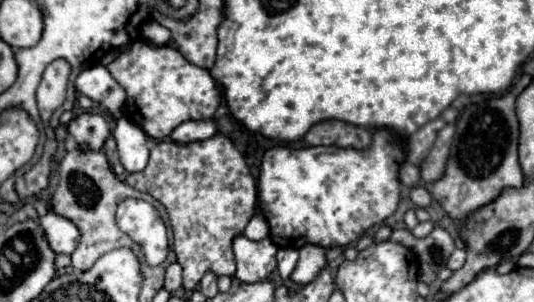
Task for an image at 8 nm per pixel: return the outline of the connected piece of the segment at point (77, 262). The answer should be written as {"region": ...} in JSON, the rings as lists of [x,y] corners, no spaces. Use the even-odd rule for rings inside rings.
{"region":[[[75,149],[63,157],[63,161],[59,163],[59,183],[57,183],[57,191],[53,195],[53,201],[51,201],[51,209],[53,209],[53,213],[73,221],[81,233],[81,241],[79,241],[75,253],[71,255],[71,267],[73,269],[85,271],[85,269],[93,267],[93,263],[101,255],[105,255],[113,249],[119,249],[119,247],[131,247],[133,245],[133,241],[127,235],[121,235],[121,231],[115,223],[117,205],[129,197],[149,201],[159,211],[163,221],[169,223],[165,207],[157,199],[153,199],[149,193],[142,193],[129,187],[127,183],[119,181],[115,177],[115,173],[109,169],[109,163],[101,151],[85,153],[81,149]]]}

